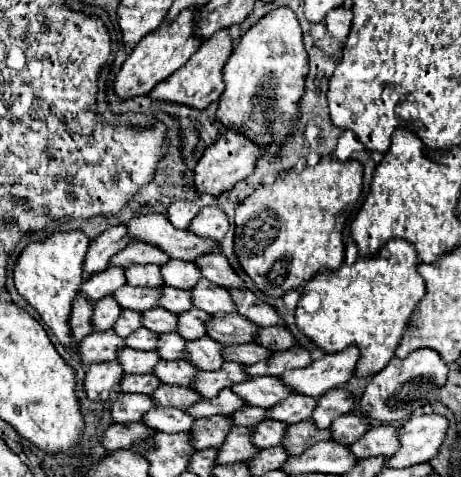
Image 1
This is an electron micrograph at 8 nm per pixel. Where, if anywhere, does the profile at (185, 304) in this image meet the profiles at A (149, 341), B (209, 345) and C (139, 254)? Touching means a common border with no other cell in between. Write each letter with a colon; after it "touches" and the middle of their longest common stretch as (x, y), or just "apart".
A: apart
B: apart
C: apart

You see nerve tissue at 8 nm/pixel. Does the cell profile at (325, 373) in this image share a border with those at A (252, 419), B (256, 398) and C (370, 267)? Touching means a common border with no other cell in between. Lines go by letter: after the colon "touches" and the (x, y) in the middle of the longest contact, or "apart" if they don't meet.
A: apart
B: touches (287, 384)
C: touches (348, 347)

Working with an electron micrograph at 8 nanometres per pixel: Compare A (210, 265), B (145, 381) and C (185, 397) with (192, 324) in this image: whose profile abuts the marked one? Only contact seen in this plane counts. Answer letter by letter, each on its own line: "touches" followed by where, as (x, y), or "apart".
A: apart
B: apart
C: apart

